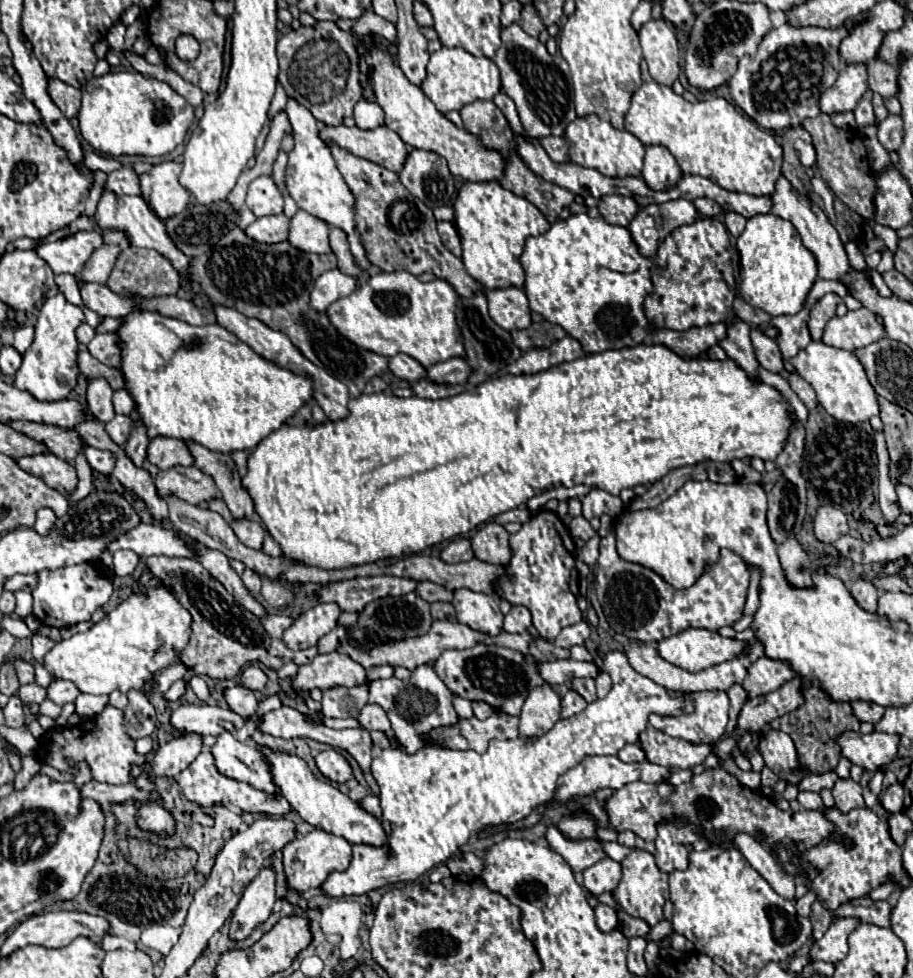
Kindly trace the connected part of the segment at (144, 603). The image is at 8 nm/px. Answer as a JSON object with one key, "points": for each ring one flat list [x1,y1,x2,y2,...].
{"points":[[148,569,138,577,138,591,130,593,116,609,112,609,100,623,92,625,86,633,76,633,70,639,64,639,52,647,44,659,44,667,58,679,68,679,76,683,82,693,92,695,110,695,114,689,128,693,130,689,144,689,144,683,154,681,166,667,180,661,182,649,190,641,192,617,184,605,174,597,172,589,162,585,162,579,154,577]]}

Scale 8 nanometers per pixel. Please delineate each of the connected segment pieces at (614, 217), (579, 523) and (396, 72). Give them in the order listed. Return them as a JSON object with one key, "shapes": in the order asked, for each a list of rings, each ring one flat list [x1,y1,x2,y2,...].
{"shapes":[[[606,195,600,205,600,215,612,223,612,225,622,225,628,227,634,215,638,213,638,203,632,197,622,197,622,195]],[[584,517,572,519,572,523,568,525,568,529,570,529,572,537,580,537,580,539,584,539,584,541,588,541,588,539,592,539,592,537,596,535,596,531,590,527,590,523,588,523]],[[376,45,372,51,366,53,366,63,372,71,370,81,376,93,376,103,382,107,386,115,386,125,400,135,400,139,414,147,438,153,448,161,448,169,452,175,462,177,464,181,494,181,504,171,504,157,498,151,484,149,478,141,478,137,466,133,464,129,458,129,454,123,450,123,436,107,434,103,422,93,420,87,412,85,400,67,394,65,392,57,384,51,384,47]]]}

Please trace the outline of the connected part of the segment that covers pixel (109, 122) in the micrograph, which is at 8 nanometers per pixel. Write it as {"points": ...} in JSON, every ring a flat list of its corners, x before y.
{"points":[[118,71,118,73,106,73,102,77,94,77,82,87,82,107,78,113,78,121,80,121,82,137,96,151,104,155,160,157,174,151,184,141,194,121,194,107,164,81,158,81,154,77,144,77,138,71]]}

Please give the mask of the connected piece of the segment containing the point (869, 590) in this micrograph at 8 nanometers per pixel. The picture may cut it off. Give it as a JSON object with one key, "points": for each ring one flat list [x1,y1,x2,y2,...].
{"points":[[858,579,850,585,850,593,854,597,854,601,868,613,876,613,876,599,878,599,878,589,866,581,866,579]]}

